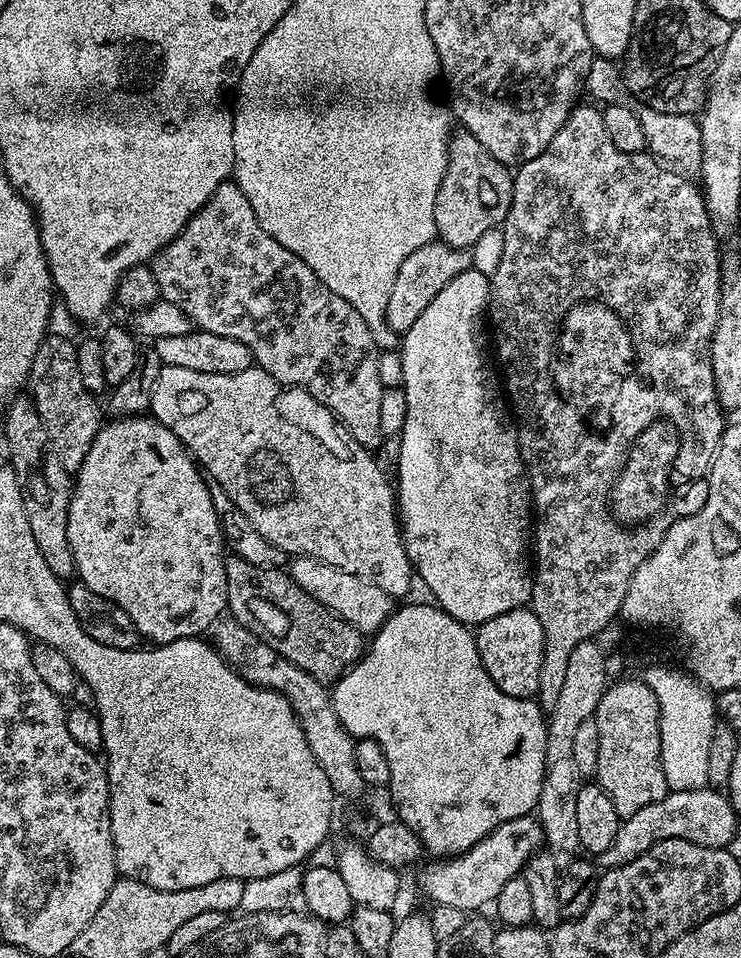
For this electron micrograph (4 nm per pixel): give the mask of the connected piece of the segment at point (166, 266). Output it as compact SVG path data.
M236 183L218 186L180 233L152 257L150 267L161 297L174 302L199 331L238 338L250 350L255 367L270 374L279 384L304 388L325 404L361 448L381 447L386 437L381 421L385 387L378 374L381 349L376 348L377 333L366 326L366 318L346 298L338 298L330 286L323 284L298 254L262 230L254 206L250 206Z

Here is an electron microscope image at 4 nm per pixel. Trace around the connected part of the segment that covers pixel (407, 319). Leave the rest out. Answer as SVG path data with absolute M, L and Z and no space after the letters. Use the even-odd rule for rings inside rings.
M443 242L424 244L414 250L414 254L410 254L406 262L402 262L398 269L398 278L394 278L394 287L391 288L390 298L386 302L385 325L389 329L393 328L397 334L408 332L410 326L418 322L418 314L422 314L422 310L426 310L426 306L434 302L434 294L438 294L438 290L442 290L442 286L446 286L450 278L462 274L470 267L468 255L465 249L452 248Z

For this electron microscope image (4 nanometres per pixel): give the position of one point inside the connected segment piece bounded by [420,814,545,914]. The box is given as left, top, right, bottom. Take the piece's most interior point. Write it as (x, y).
(469, 882)

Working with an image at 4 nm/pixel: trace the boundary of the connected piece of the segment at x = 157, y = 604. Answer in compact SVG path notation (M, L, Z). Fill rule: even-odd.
M151 414L138 416L121 416L101 423L98 434L90 446L90 454L82 462L80 469L74 473L72 497L70 498L70 514L66 522L66 538L70 538L70 550L74 550L76 576L79 583L90 586L94 594L102 594L102 598L110 598L126 614L130 614L130 622L138 626L141 637L153 645L169 644L175 640L184 640L187 636L199 637L204 631L211 629L225 615L228 606L226 590L226 545L220 532L220 519L214 510L214 502L210 498L208 480L198 467L193 455L164 424Z

